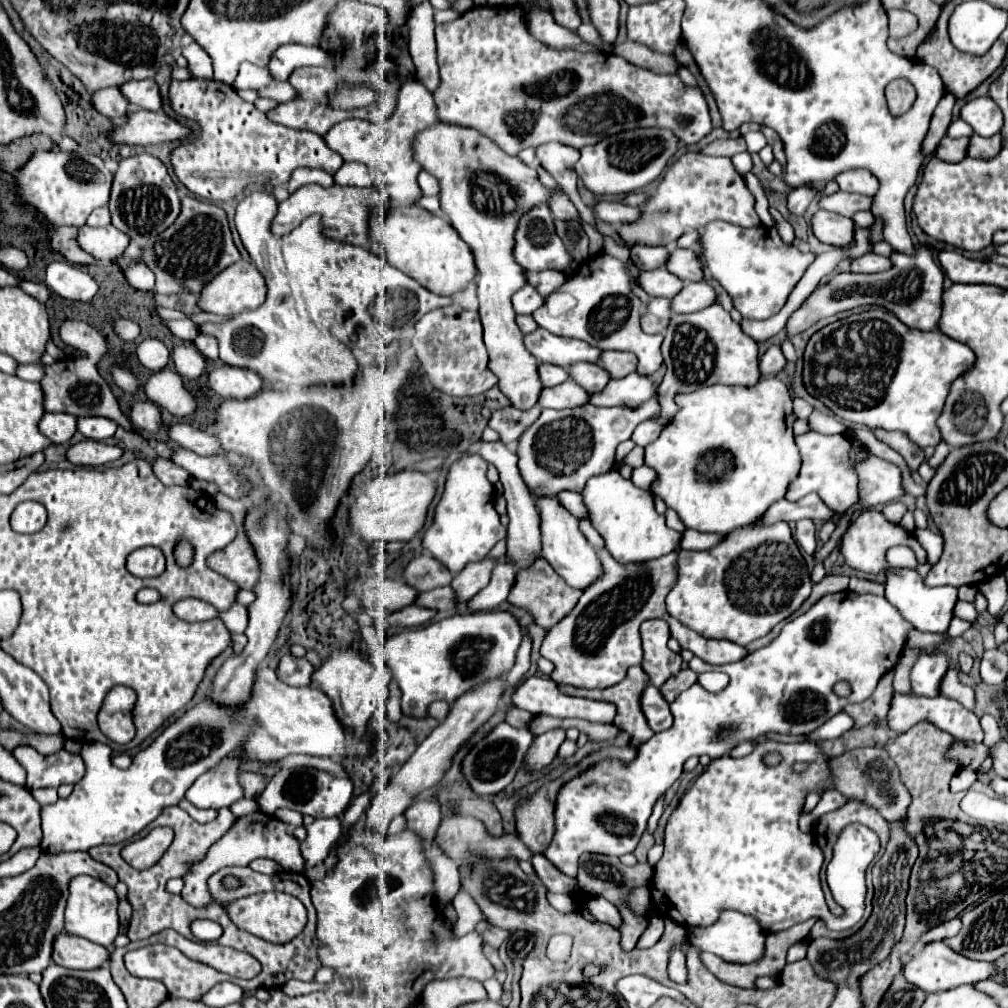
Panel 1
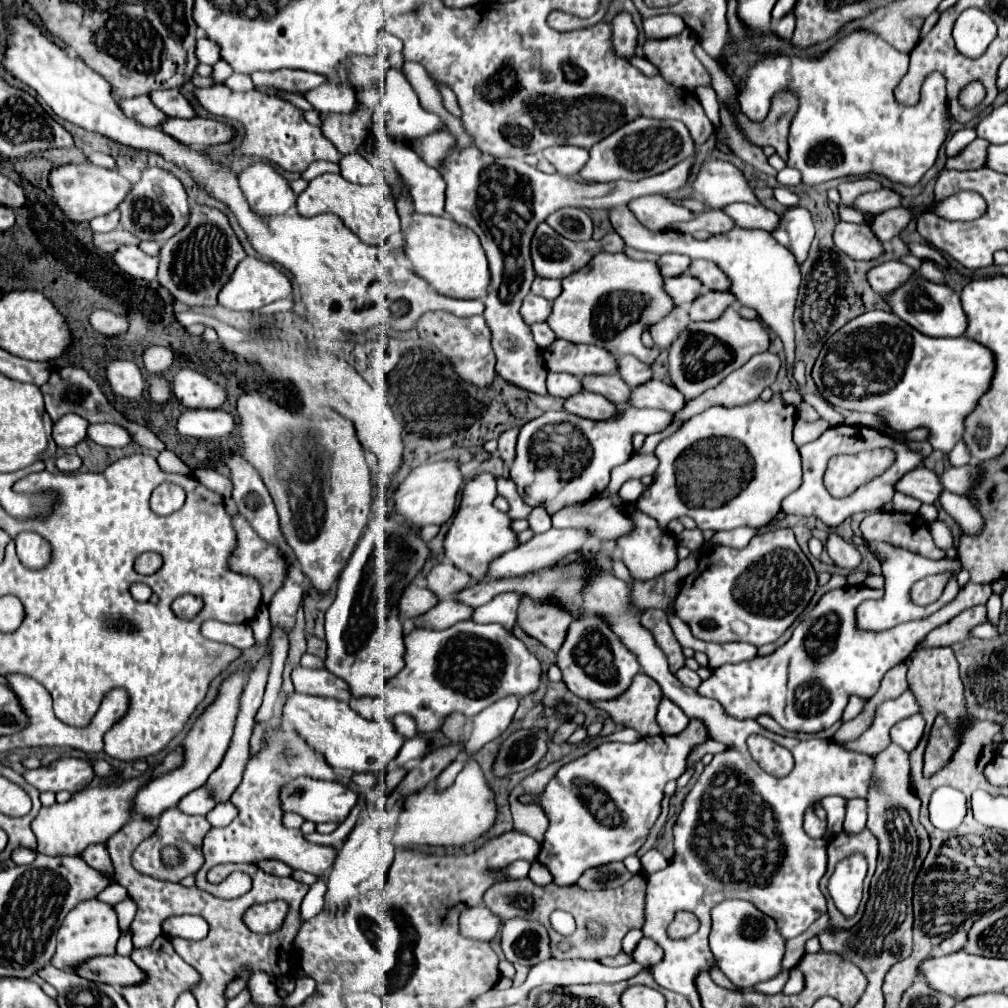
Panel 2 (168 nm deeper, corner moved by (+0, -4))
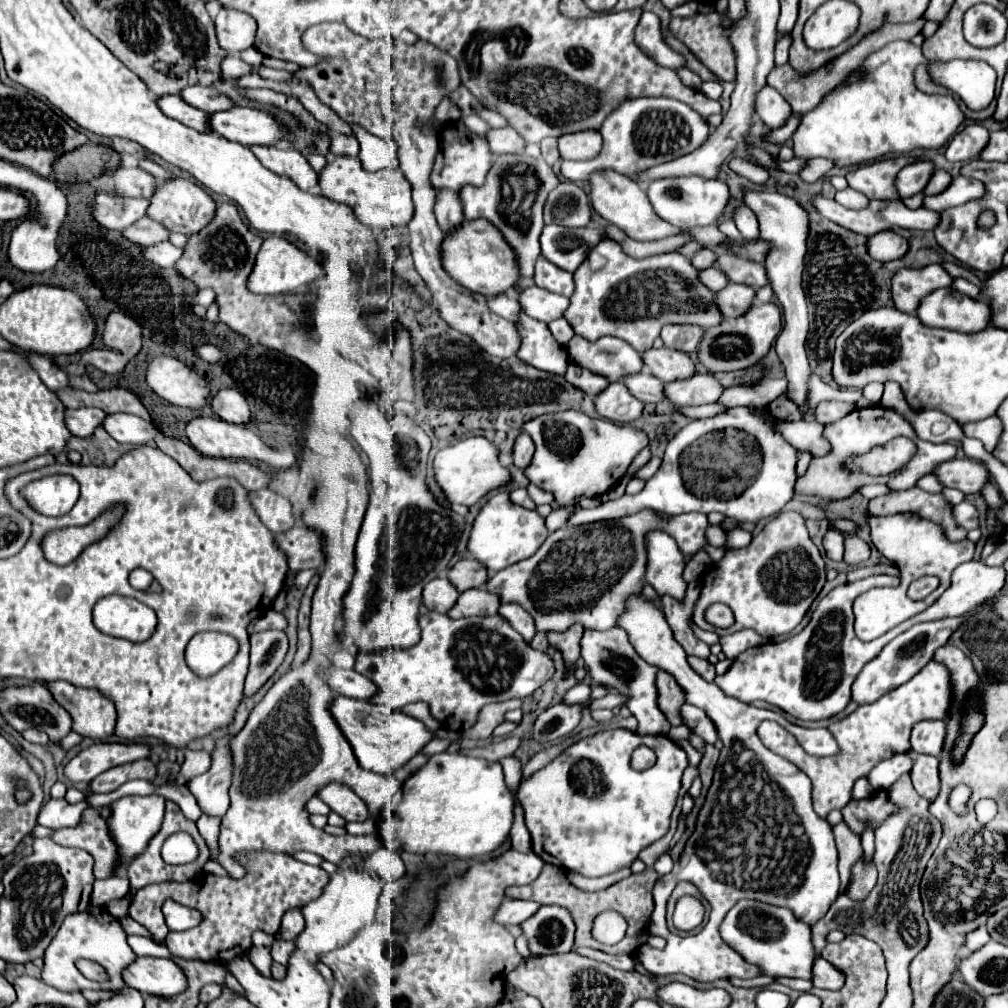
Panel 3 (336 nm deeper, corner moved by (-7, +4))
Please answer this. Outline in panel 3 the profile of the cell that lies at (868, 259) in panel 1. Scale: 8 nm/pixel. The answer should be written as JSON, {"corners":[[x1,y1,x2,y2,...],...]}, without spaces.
{"corners":[[928,264,922,268,900,268,892,278,892,298,894,306,906,314,916,314,918,300,934,288,950,286,950,276,940,264]]}

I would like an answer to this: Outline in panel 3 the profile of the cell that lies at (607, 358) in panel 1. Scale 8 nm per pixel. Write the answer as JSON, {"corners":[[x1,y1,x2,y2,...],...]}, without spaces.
{"corners":[[668,348,646,350,642,354,642,362,644,362,644,368,664,384,682,380,696,372,696,362,688,354,678,350,668,350]]}

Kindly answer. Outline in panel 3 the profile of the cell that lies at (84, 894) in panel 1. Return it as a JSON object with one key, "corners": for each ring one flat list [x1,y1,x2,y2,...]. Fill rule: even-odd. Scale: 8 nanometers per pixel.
{"corners":[[90,904,86,910,66,916,62,928,58,930,58,936,52,940,50,948,46,950,44,968,42,968,42,980,46,984,58,988,58,990,64,990,64,992,78,992,78,990,84,990,84,988,90,988,90,990,122,988,126,984,122,982,120,972,134,958,136,958,136,954,132,952,132,948,126,942,126,932,124,932,120,920,116,920,106,908],[80,958,86,958,86,960,92,960,92,962,100,964,108,974,106,984,98,984,94,980,88,980,76,968,76,960,80,960]]}

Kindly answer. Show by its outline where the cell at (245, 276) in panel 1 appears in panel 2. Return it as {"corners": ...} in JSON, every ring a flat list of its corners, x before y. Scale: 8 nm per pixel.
{"corners":[[247,256,245,260,241,260,241,264,237,266,231,280,219,292,219,304,225,308,231,308,231,310,259,310,275,300,291,296,291,292,293,292,293,288,291,288,291,280,287,274,277,270,269,262,263,262,255,256]]}

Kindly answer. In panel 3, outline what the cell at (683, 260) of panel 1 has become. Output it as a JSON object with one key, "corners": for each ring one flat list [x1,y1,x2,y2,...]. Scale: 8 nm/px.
{"corners":[[720,254,716,260,716,266,728,276,730,282,746,284,752,288,760,288,760,286,768,284,764,264,760,264,760,262,750,262,746,258,734,256,734,254]]}

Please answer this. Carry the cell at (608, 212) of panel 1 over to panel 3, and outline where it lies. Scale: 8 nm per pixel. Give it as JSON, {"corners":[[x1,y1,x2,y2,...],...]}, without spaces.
{"corners":[[700,176,656,180,656,182,650,182,648,186,648,200,654,212,662,220,668,220,670,224,676,224,680,228,708,226,718,222,718,218,724,214,724,208,728,202,728,186,720,180,702,180]]}

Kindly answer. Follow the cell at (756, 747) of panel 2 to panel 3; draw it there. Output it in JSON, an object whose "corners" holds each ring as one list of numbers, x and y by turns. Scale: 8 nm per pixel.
{"corners":[[930,660,910,682,906,682,906,684,898,686,896,690,884,694,880,700,876,700,872,704,858,706,844,720,838,720,838,722,828,726,828,730,834,734,834,738,840,746,840,754,834,756,834,758,808,756,790,732,786,732,780,724,774,724,774,722,768,722,768,720,758,726,758,738,762,740,762,744,768,750,772,750,774,754,796,764,798,768,802,768,810,776,814,812,820,818,826,818,830,810,834,810,834,808,840,810,850,802,850,788,852,788,854,780,866,776,868,770,878,760,890,758,892,754,902,754,902,752,910,750,910,742,908,742,910,728,918,720,926,720,926,718,944,720,948,706,950,706,950,676,948,676,948,670,942,664]]}

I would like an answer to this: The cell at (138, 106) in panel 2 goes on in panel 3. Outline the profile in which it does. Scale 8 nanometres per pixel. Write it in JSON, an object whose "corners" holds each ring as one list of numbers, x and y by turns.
{"corners":[[168,94,168,96,160,96,158,98,158,108,162,108,162,112,168,116,168,118,174,118,190,128,196,128,200,132,208,132,208,116,206,112,202,110,196,110,192,106,188,106,180,96,176,94]]}

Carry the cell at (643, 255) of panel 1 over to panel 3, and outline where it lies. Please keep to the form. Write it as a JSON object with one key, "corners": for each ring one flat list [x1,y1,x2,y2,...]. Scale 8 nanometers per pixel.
{"corners":[[696,250,696,252,690,256,690,262,692,262,692,266,694,266,696,270,714,266,714,260,716,260,716,254,710,252,710,250]]}

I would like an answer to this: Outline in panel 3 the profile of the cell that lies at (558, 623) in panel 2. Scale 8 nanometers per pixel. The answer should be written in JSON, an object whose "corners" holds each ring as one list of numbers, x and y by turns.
{"corners":[[574,624,574,626,570,626,570,628,564,630,564,632,546,632,548,642,550,642,556,650,562,652,562,656,564,656,564,660,566,660,568,666,572,666,572,664,578,660,578,656,580,656,580,646,578,646,578,642,580,642,580,638,582,638,582,630,584,630,582,624]]}

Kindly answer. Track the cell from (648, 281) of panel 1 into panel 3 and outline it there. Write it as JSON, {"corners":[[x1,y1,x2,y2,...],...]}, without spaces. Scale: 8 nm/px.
{"corners":[[710,266,710,268,700,270,700,272,698,272,698,278,700,278,700,282,702,282,708,290,712,290,712,292,718,292,720,288,724,288,724,286,728,284,726,276,724,276,722,270,718,270,716,266]]}

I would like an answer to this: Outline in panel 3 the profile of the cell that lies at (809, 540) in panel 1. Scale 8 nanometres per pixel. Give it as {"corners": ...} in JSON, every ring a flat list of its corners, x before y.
{"corners":[[828,530,824,536,824,550,830,560,842,560,844,554,844,534,840,530]]}

